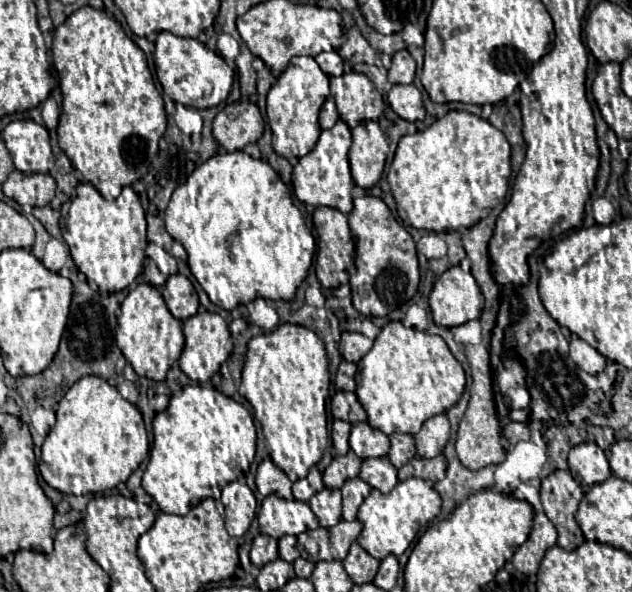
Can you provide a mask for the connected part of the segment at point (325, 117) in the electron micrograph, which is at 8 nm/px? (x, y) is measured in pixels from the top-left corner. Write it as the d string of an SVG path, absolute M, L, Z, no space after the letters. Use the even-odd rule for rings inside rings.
M328 97L326 103L322 105L322 111L320 111L320 127L322 127L322 129L330 129L336 121L338 121L336 103L334 103L332 97Z

